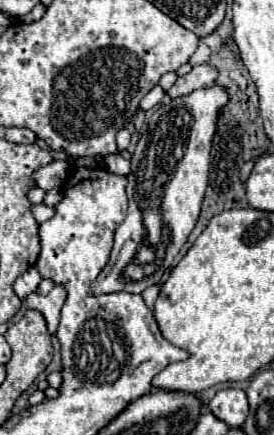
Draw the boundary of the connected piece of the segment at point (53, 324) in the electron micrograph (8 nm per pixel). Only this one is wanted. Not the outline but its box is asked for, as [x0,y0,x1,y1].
[27,287,65,335]

